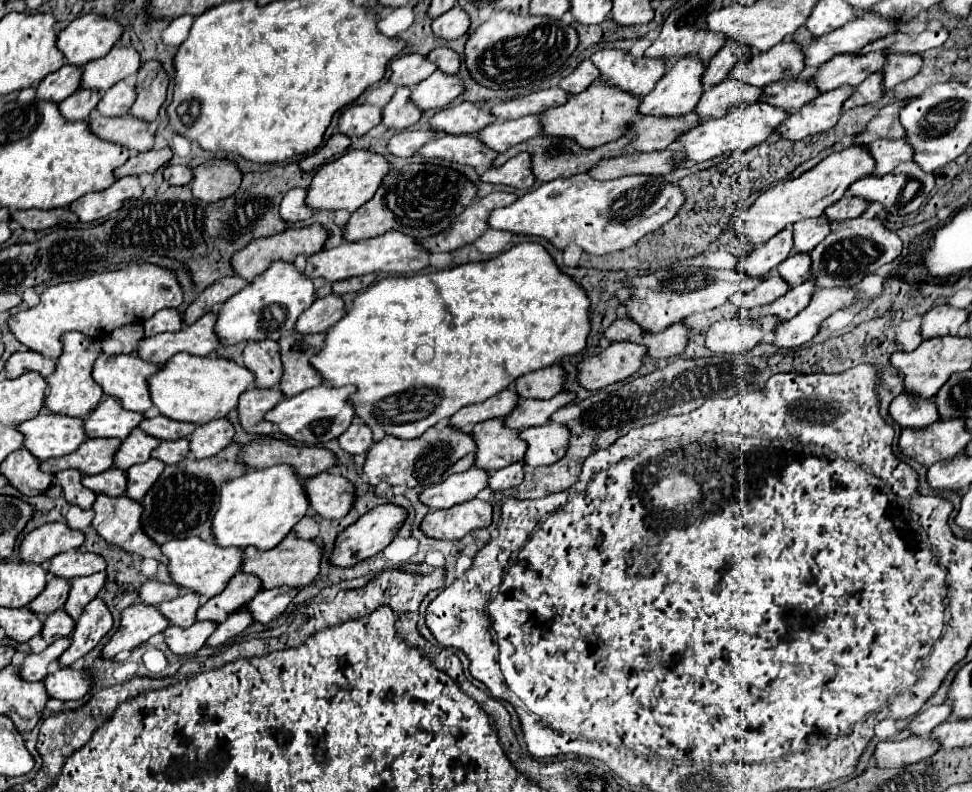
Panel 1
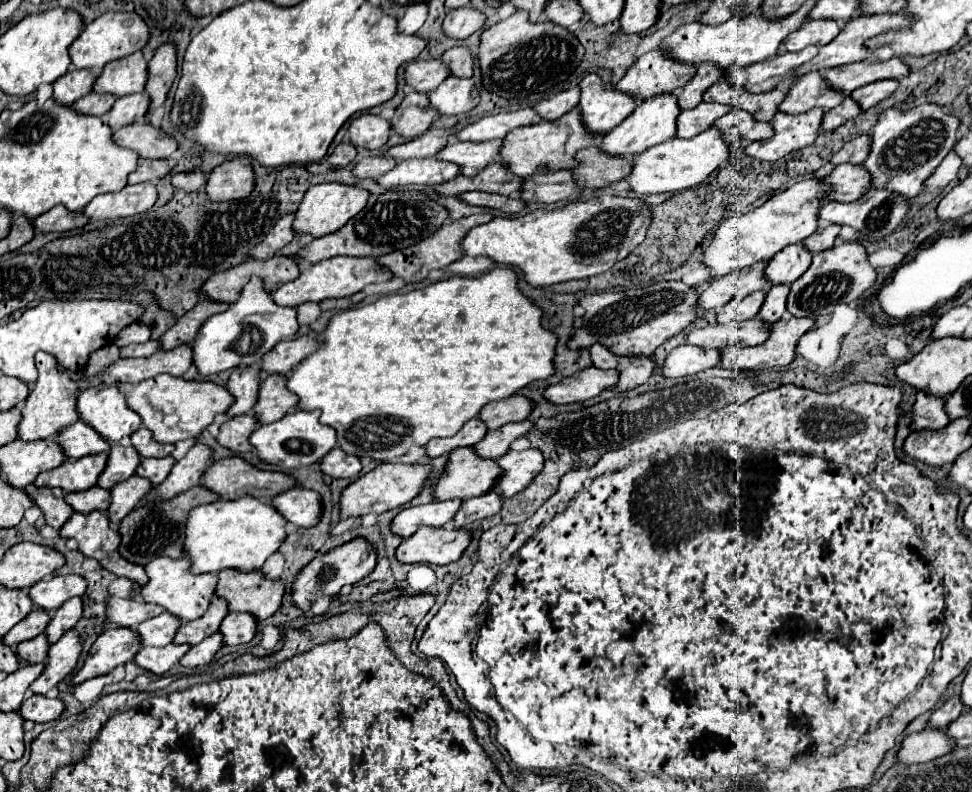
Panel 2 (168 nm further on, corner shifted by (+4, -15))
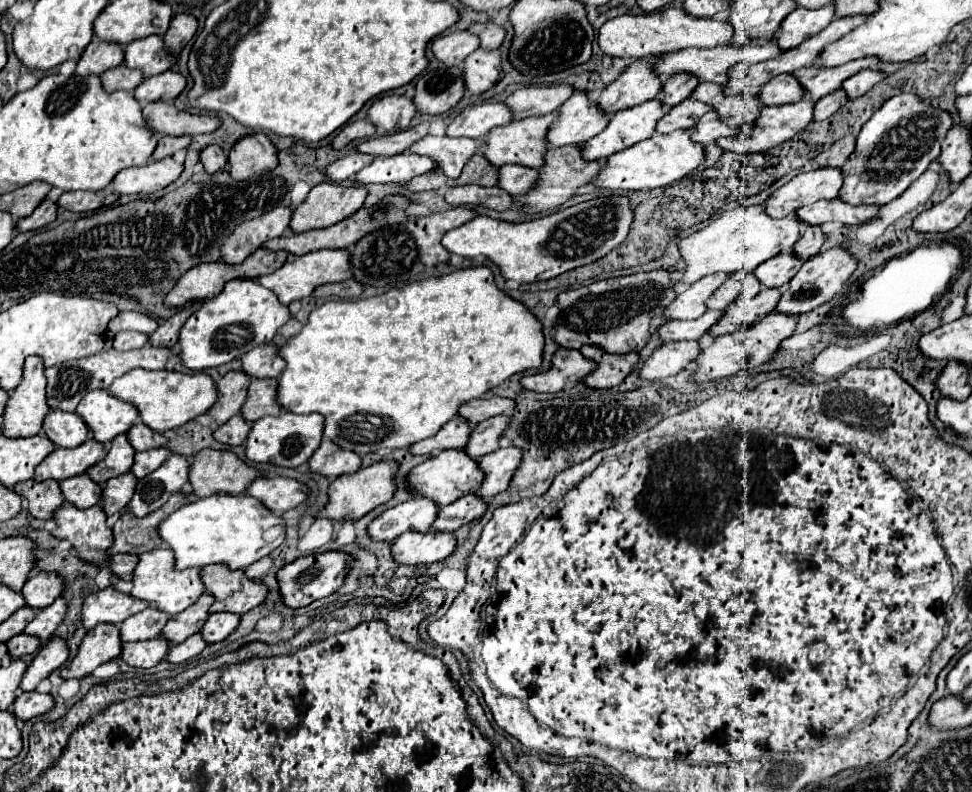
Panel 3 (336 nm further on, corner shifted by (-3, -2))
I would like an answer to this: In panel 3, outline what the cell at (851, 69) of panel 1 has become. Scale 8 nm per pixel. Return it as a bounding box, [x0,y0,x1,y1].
[758,73,806,105]

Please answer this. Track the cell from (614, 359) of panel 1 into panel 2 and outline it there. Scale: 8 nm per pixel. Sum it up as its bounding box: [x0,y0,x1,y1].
[543,366,617,404]

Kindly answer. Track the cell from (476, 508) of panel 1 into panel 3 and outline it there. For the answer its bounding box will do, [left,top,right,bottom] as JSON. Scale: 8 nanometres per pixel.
[392,529,456,565]

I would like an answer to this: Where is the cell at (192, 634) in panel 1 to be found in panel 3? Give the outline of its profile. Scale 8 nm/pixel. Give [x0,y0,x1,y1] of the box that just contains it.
[120,637,170,667]

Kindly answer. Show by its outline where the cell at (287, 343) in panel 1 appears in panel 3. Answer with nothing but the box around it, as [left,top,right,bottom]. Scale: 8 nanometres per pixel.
[242,379,282,421]

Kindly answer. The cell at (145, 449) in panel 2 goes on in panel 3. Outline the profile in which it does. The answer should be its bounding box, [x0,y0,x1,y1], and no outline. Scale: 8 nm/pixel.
[128,423,168,451]

